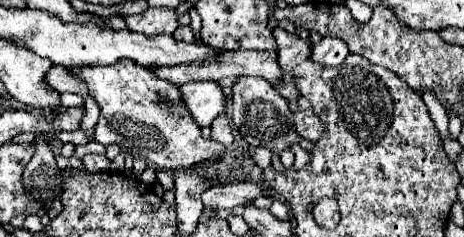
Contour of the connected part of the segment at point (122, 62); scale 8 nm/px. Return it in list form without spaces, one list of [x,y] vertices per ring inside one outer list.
[[[119,59],[109,67],[69,67],[67,71],[73,77],[83,79],[87,83],[89,95],[97,101],[101,109],[101,119],[95,127],[95,141],[99,141],[101,145],[105,147],[121,145],[121,149],[131,151],[133,157],[141,157],[145,161],[159,165],[159,169],[169,169],[169,171],[187,169],[205,159],[219,159],[225,153],[225,145],[211,139],[203,139],[201,129],[191,119],[189,109],[183,103],[179,87],[157,77],[149,67],[143,67],[131,59]]]

